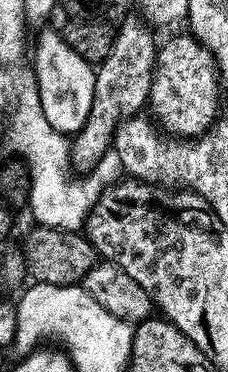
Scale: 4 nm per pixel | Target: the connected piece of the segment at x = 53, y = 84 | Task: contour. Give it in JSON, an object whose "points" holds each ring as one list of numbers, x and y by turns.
{"points":[[41,29,37,33,41,34,36,38,36,90,40,94,42,112,46,112,46,120,50,120,50,128,75,136,90,116,96,71,93,63,87,62,82,56,78,56,78,52,74,52,74,48,70,48,59,29,48,29]]}

